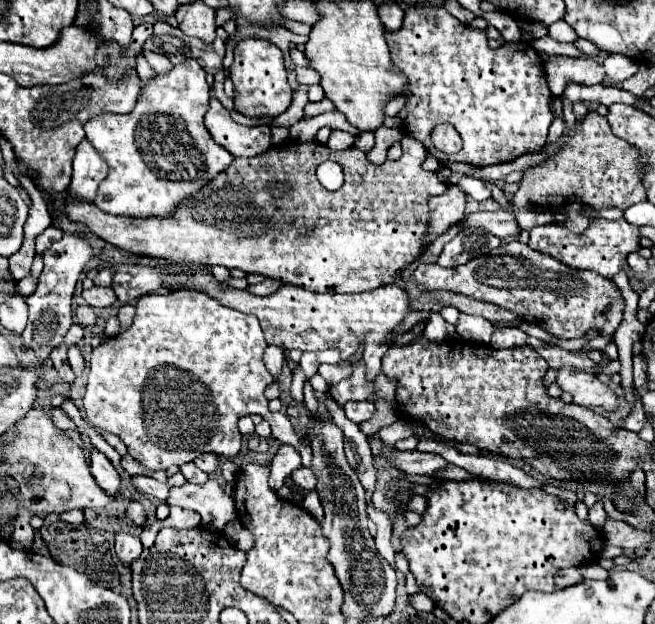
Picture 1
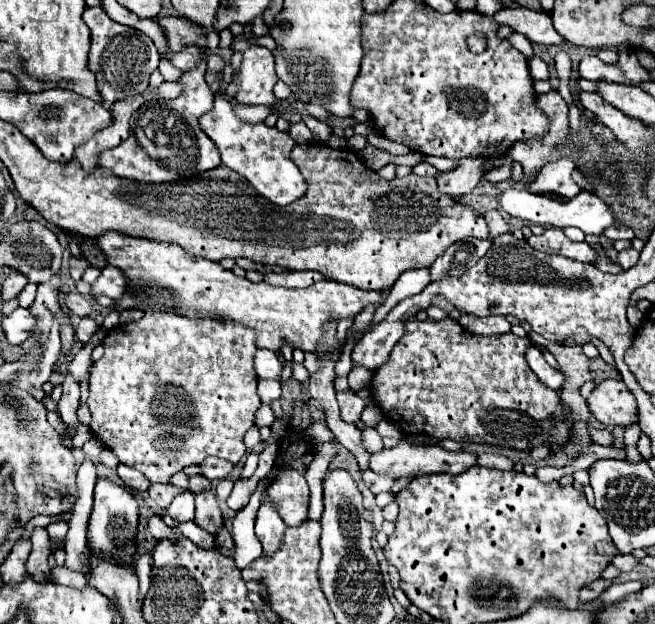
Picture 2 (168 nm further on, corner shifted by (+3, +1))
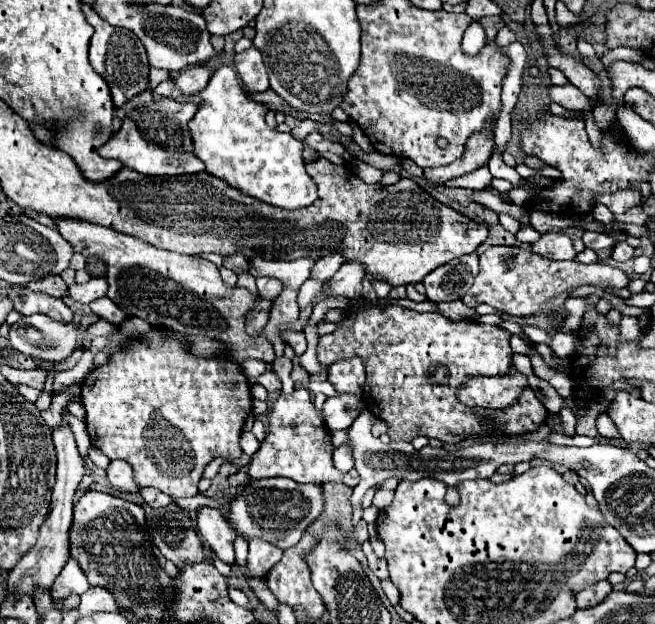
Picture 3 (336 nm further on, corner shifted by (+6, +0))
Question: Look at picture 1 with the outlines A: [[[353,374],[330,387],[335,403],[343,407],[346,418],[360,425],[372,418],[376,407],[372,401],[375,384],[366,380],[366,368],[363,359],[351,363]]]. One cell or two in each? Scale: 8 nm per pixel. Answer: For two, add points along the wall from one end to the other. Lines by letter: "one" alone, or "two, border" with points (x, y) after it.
A: two, border (371, 400), (350, 400), (342, 406)

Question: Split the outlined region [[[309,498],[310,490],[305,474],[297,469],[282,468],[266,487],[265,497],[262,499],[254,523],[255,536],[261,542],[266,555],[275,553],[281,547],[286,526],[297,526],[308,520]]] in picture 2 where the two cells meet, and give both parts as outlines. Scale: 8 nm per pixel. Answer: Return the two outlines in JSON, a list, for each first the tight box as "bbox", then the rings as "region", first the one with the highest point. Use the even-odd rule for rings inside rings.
[{"bbox":[262,468,310,526],"region":[[[282,468],[266,487],[262,503],[275,502],[286,526],[300,525],[307,518],[310,490],[305,474],[297,469]]]},{"bbox":[254,502,286,555],"region":[[[275,502],[262,503],[255,518],[254,532],[266,555],[275,553],[281,547],[285,529],[286,525],[275,508]]]}]

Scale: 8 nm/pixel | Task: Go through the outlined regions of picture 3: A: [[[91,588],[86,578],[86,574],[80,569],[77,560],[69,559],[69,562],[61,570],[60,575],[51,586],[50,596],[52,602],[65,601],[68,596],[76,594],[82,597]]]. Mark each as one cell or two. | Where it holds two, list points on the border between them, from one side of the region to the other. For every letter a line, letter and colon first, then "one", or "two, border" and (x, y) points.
A: one

